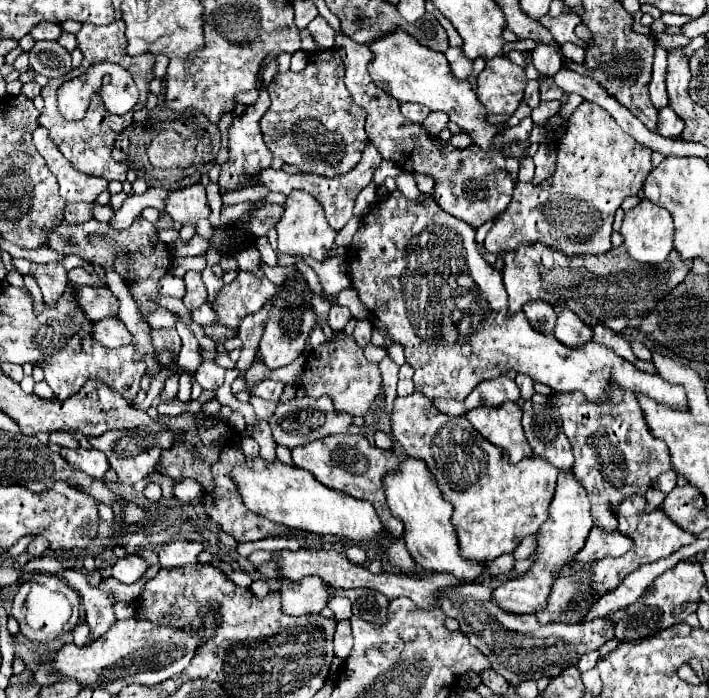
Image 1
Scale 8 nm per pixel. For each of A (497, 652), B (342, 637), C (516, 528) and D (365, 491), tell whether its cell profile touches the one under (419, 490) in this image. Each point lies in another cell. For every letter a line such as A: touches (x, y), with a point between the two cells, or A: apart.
A: touches (471, 582)
B: apart
C: touches (451, 505)
D: touches (387, 502)

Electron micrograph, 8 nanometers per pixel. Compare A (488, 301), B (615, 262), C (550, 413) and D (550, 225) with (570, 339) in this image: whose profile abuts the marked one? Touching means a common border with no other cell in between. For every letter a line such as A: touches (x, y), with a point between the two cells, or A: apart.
A: touches (567, 345)
B: touches (576, 314)
C: apart
D: apart

